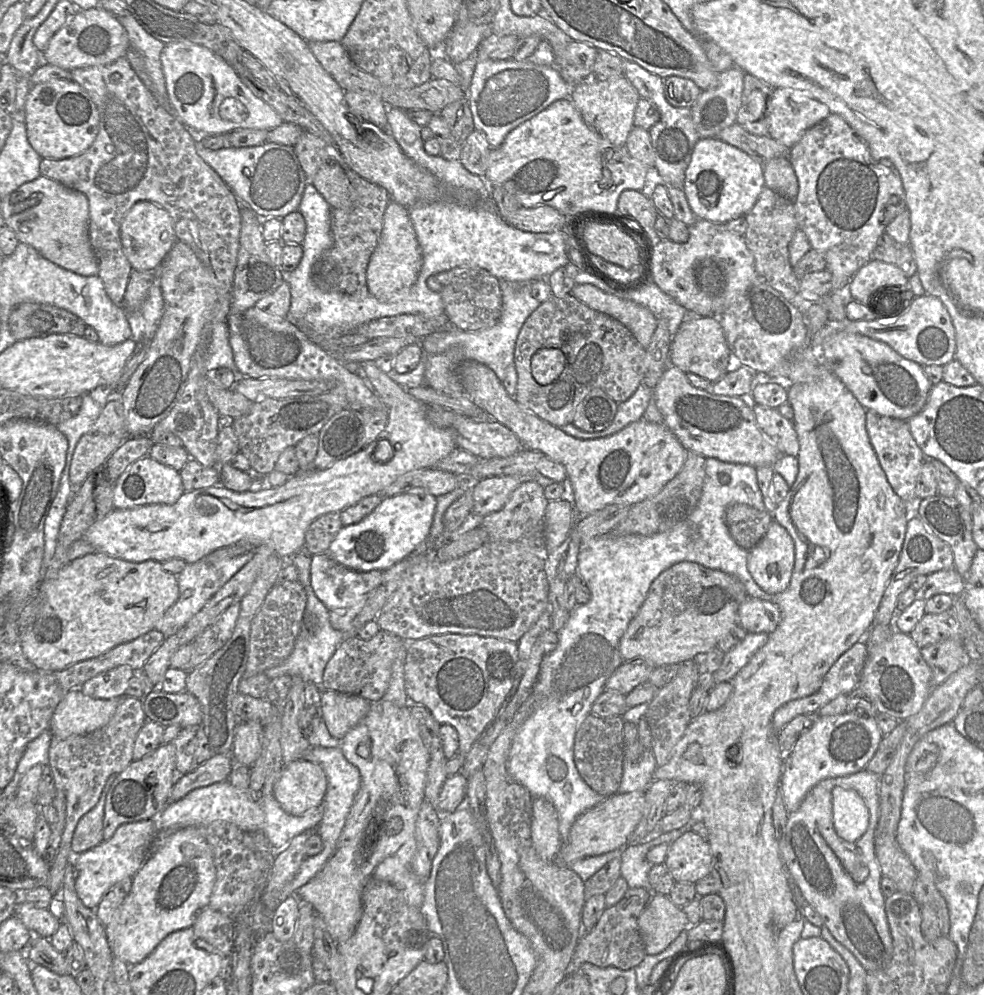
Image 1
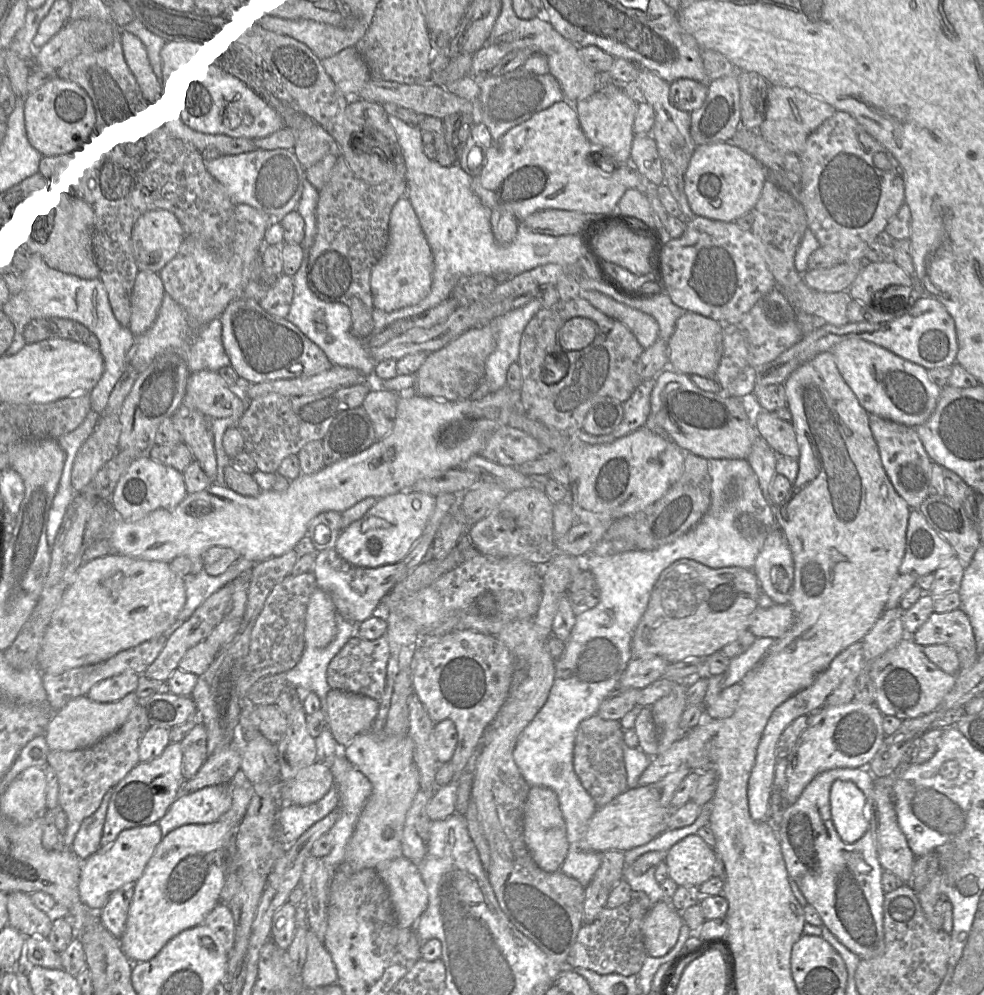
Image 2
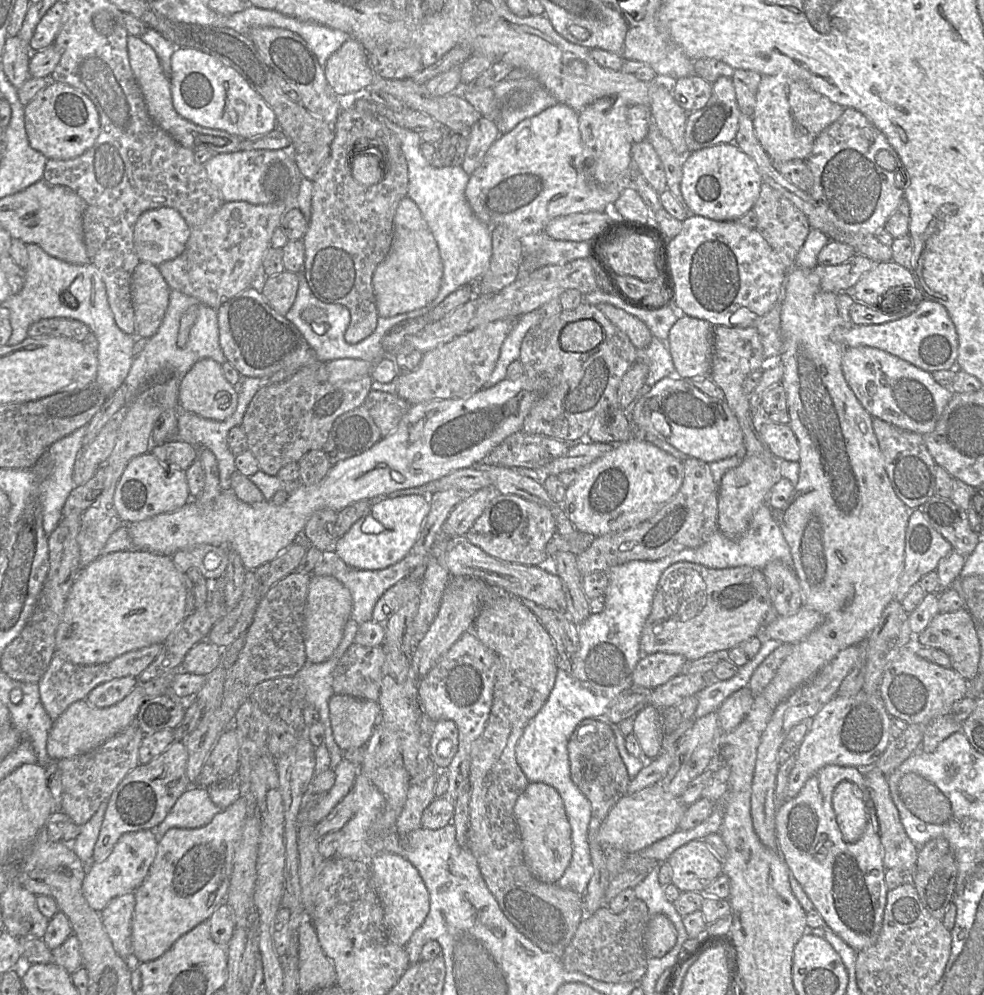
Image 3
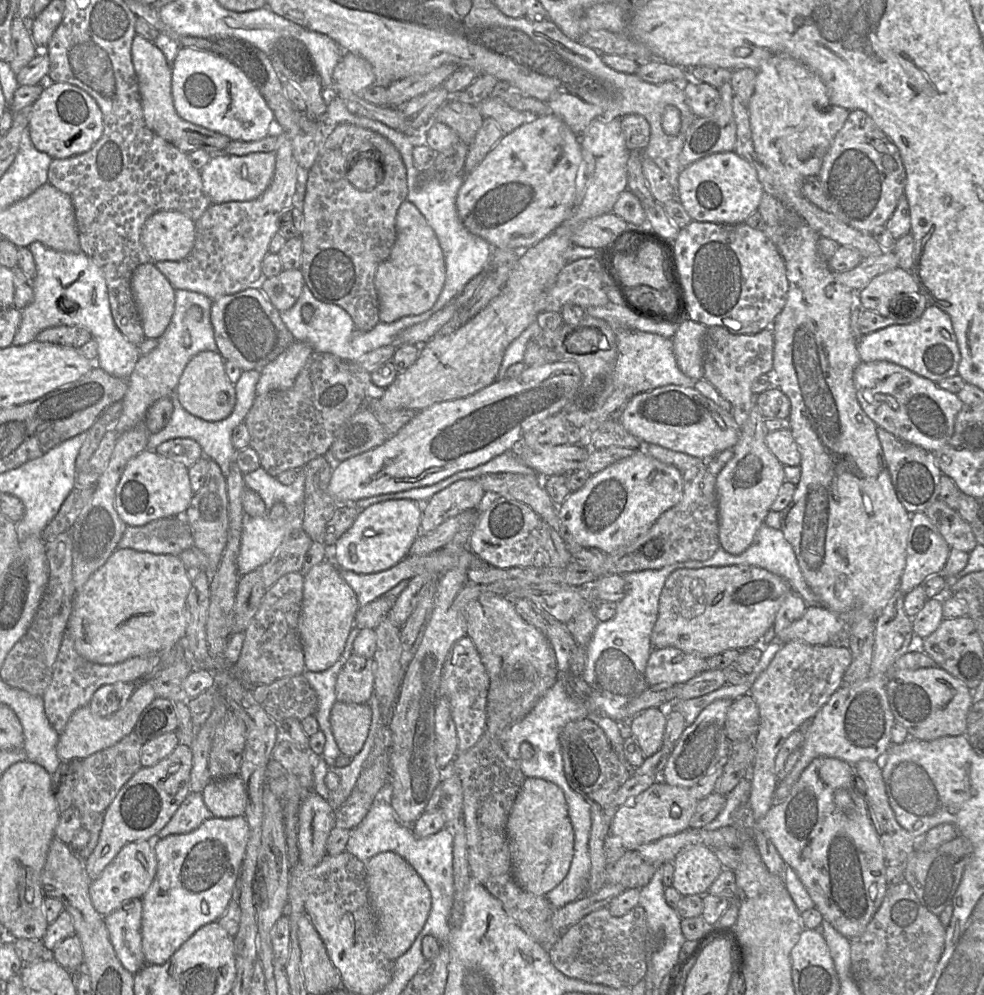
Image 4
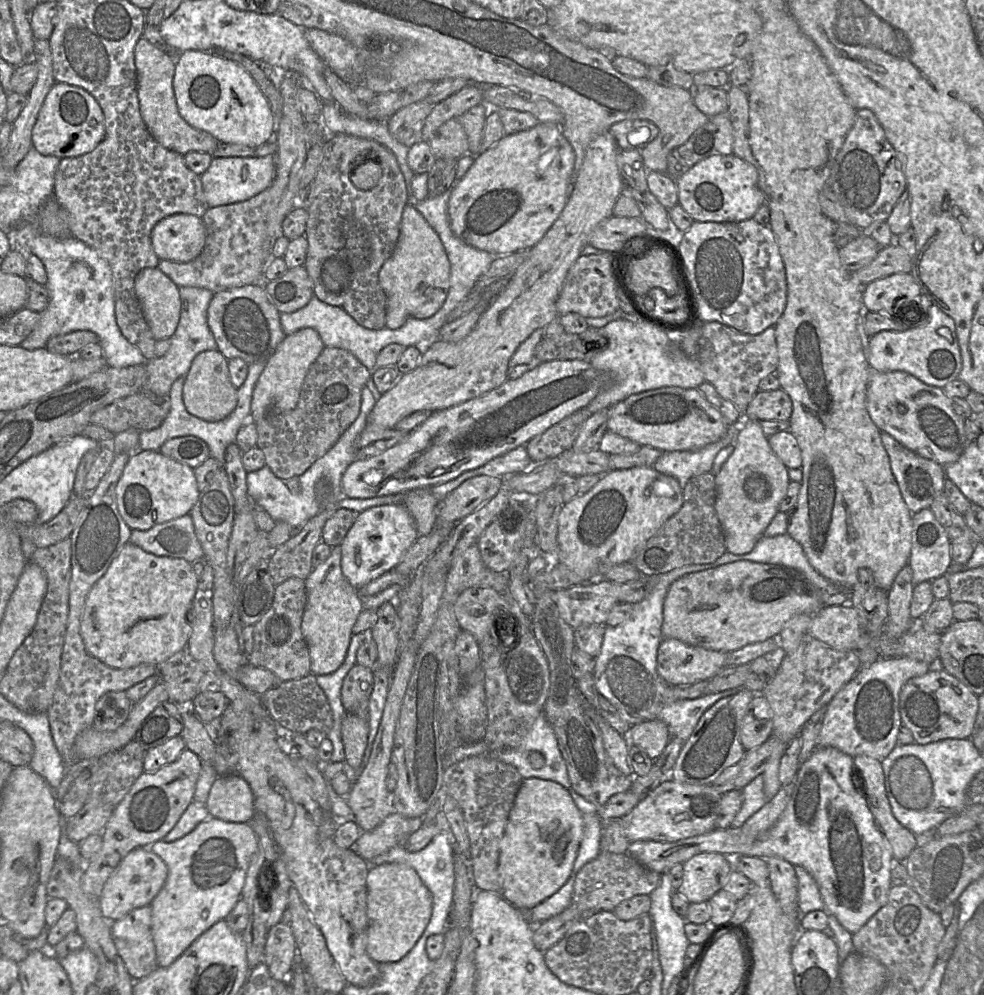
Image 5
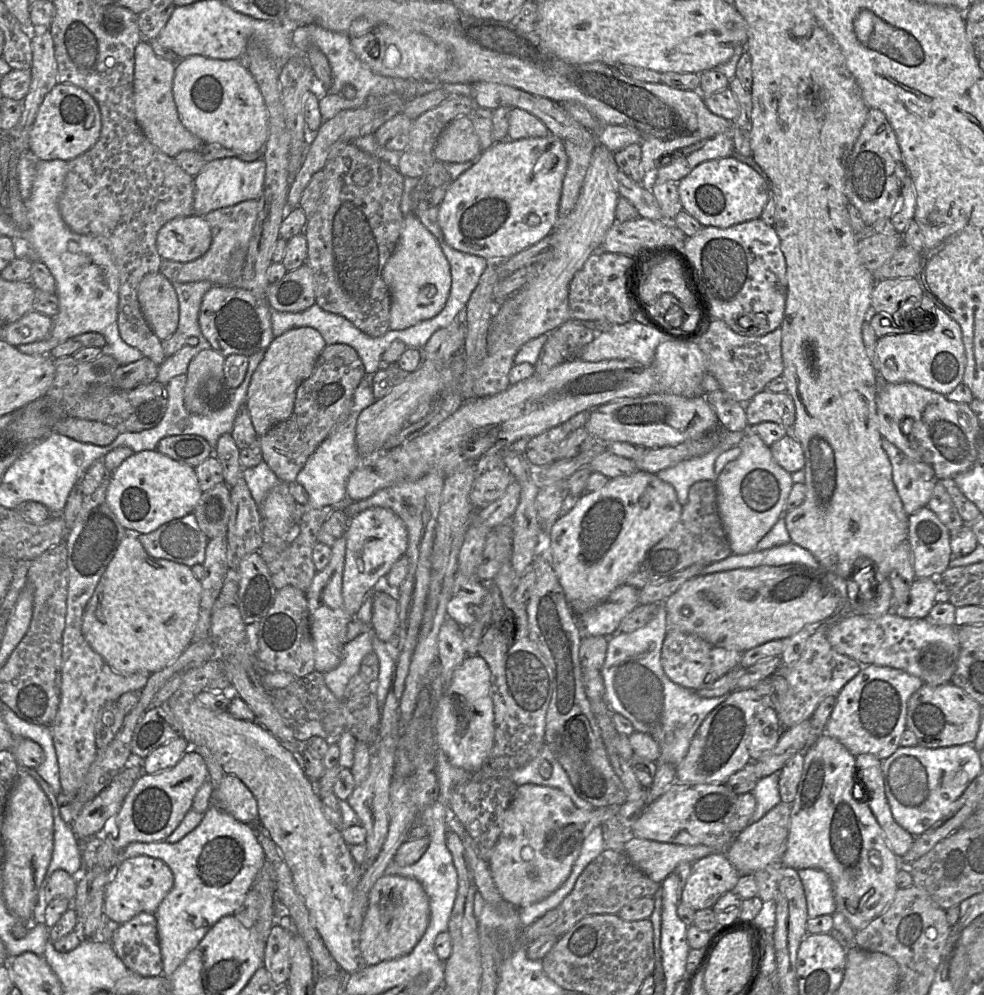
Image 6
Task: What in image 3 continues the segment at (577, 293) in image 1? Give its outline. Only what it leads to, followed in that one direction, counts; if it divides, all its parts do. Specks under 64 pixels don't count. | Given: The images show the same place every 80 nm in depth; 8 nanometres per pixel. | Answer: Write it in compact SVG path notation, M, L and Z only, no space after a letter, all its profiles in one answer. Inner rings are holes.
M600 303L597 308L629 337L638 350L649 346L653 335L643 321L608 303Z

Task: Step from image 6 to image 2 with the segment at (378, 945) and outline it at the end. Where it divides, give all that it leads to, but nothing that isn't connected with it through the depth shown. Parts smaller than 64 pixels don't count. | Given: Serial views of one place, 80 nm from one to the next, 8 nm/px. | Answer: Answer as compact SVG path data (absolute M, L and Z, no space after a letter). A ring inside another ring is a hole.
M401 856L379 863L375 870L388 889L397 925L413 928L428 904L417 866Z

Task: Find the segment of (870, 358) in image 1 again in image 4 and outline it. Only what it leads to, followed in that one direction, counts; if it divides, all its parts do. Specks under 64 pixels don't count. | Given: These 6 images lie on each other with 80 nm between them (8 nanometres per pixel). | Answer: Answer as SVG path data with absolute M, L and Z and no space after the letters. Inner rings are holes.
M887 361L860 362L855 368L853 380L861 408L877 427L932 453L951 438L956 416L963 408L963 402L956 394Z

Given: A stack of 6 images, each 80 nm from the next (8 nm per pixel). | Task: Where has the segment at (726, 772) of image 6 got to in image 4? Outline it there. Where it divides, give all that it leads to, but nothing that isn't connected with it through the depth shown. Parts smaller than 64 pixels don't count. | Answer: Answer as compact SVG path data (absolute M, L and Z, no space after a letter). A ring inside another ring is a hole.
M716 700L701 711L696 720L682 733L673 751L667 759L660 776L668 785L682 788L695 786L702 778L713 773L715 766L727 759L731 752L731 742L727 737L725 722L727 712L734 700Z

